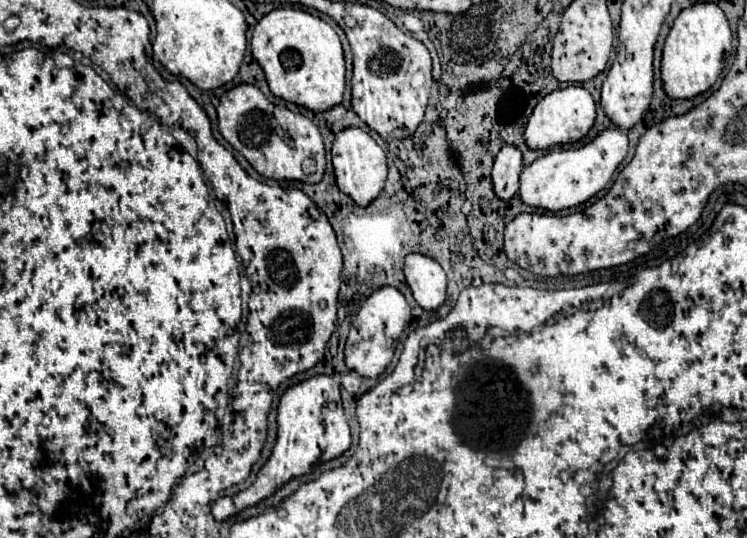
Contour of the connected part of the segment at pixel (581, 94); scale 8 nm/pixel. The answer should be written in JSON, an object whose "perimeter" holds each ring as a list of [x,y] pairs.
{"perimeter":[[[569,85],[565,89],[557,89],[545,95],[533,109],[529,123],[525,127],[525,143],[531,149],[547,149],[551,145],[575,143],[583,139],[583,135],[593,127],[595,117],[597,117],[595,101],[587,89],[583,89],[581,85]]]}

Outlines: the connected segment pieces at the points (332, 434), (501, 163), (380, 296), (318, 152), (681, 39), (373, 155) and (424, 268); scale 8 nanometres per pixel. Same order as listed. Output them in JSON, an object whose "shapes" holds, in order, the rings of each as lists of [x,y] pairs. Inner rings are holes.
{"shapes":[[[[315,375],[287,389],[279,401],[277,423],[279,423],[277,443],[273,447],[269,461],[263,465],[261,473],[257,475],[257,481],[249,489],[239,491],[233,497],[217,499],[211,507],[215,521],[227,521],[231,515],[237,515],[245,507],[251,507],[271,497],[287,481],[311,473],[311,465],[319,461],[325,449],[329,449],[329,459],[335,459],[351,447],[351,432],[349,423],[343,415],[339,385],[329,375]]],[[[503,145],[493,163],[493,187],[499,199],[509,201],[519,191],[523,157],[515,145]]],[[[381,287],[373,291],[351,323],[351,333],[345,343],[347,367],[359,373],[361,377],[379,377],[393,359],[393,345],[389,341],[403,333],[407,321],[409,321],[409,303],[405,301],[399,289]]],[[[237,85],[229,89],[217,107],[219,131],[237,149],[253,169],[267,179],[319,183],[325,173],[325,145],[319,129],[301,113],[293,113],[287,107],[277,107],[255,85]],[[305,161],[313,161],[315,169],[305,171]]],[[[695,3],[679,13],[663,47],[661,79],[669,97],[689,99],[713,87],[723,71],[723,59],[731,53],[731,29],[717,3]]],[[[349,127],[341,131],[335,141],[333,141],[333,169],[335,169],[335,179],[337,185],[343,193],[347,193],[357,205],[367,207],[383,189],[385,179],[387,179],[387,157],[385,151],[375,143],[375,139],[357,127]]],[[[411,253],[405,257],[403,271],[415,301],[423,309],[435,311],[445,301],[445,271],[435,259]]]]}

